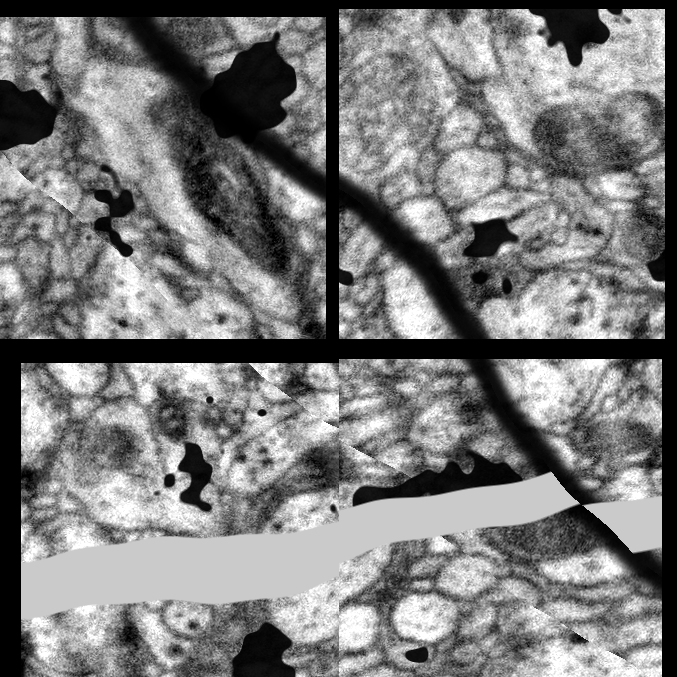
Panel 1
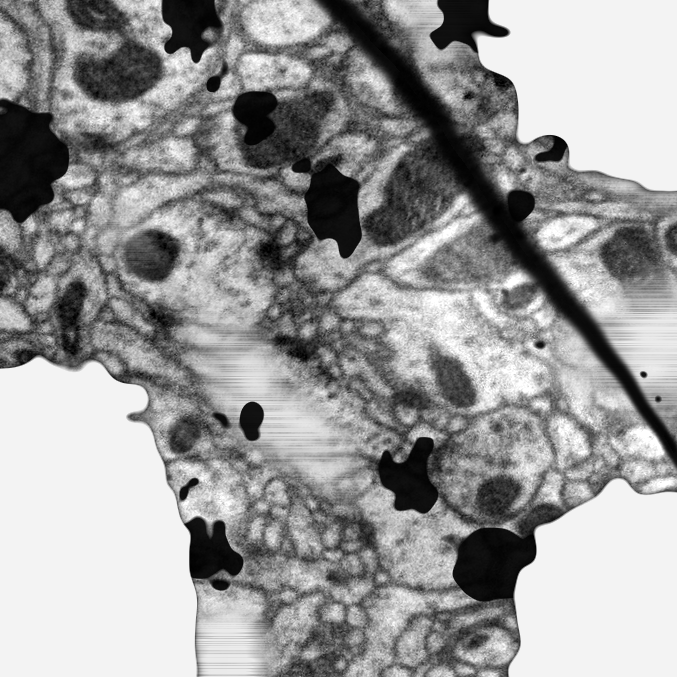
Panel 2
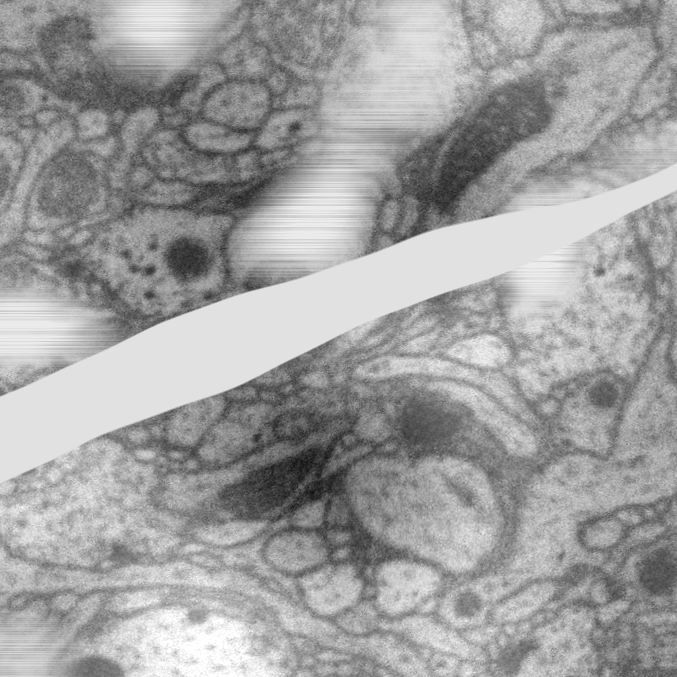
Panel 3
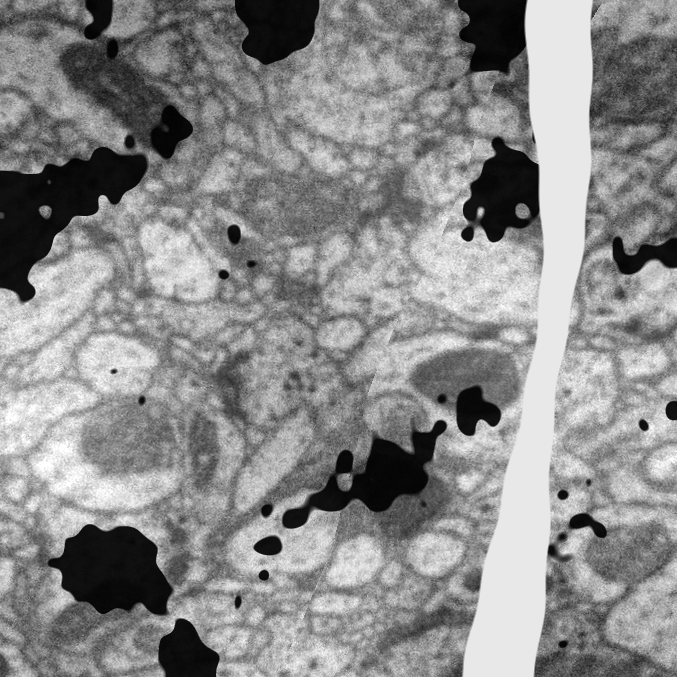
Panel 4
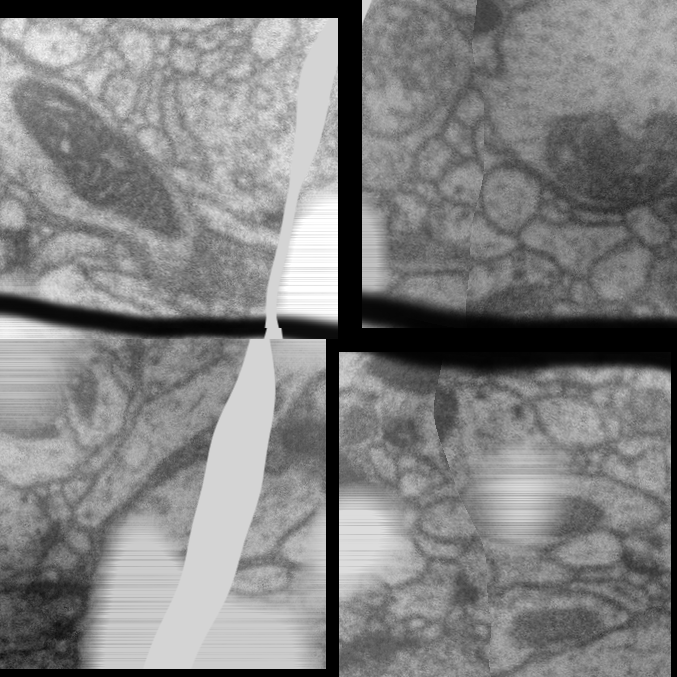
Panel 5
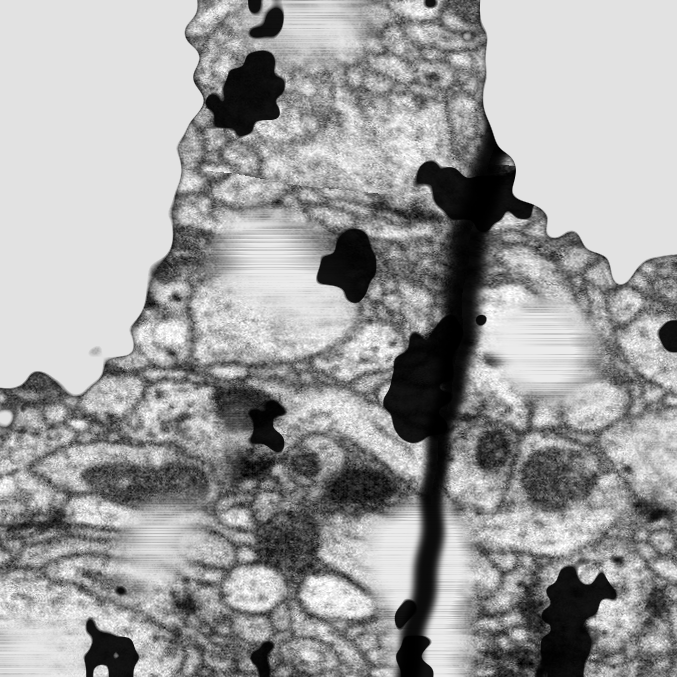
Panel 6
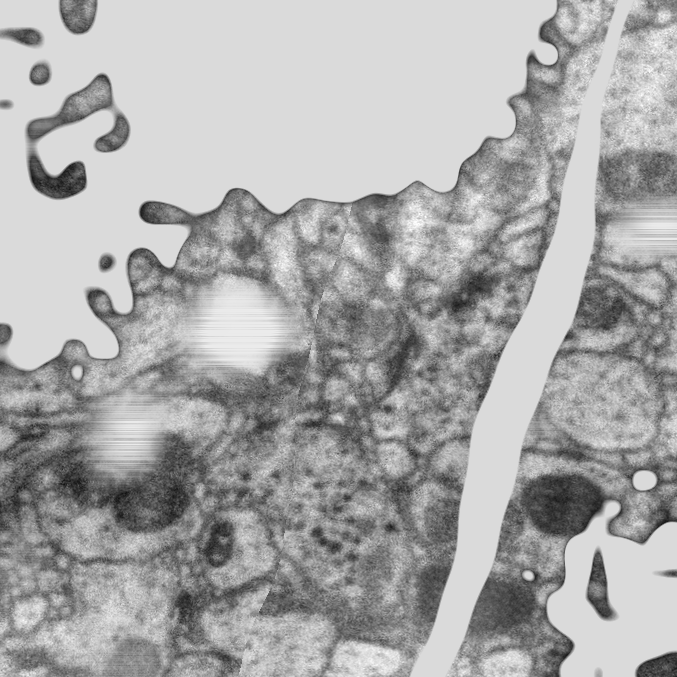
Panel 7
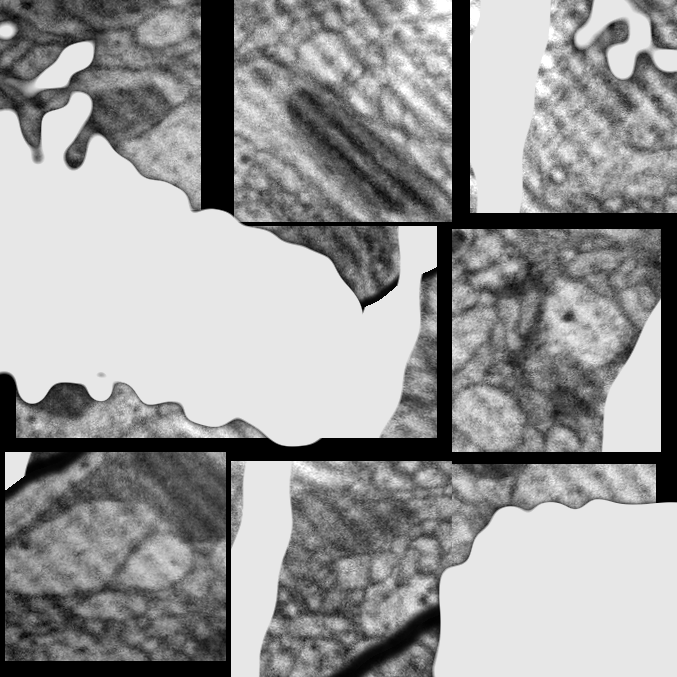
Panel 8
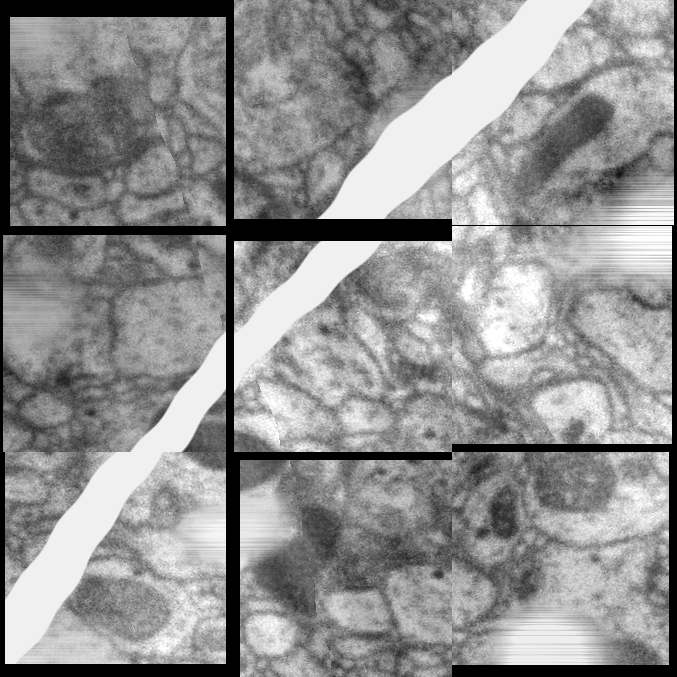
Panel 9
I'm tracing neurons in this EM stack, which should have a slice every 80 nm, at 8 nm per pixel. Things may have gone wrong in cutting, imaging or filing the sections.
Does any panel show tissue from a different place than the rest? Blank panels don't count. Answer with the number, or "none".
2

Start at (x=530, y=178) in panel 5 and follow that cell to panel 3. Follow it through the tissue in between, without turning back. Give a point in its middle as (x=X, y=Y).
(x=245, y=106)

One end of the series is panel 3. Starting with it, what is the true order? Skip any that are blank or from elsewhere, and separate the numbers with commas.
3, 1, 6, 5, 8, 4, 9, 7

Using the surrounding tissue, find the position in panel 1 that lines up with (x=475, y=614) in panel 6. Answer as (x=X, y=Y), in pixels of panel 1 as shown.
(x=187, y=656)

